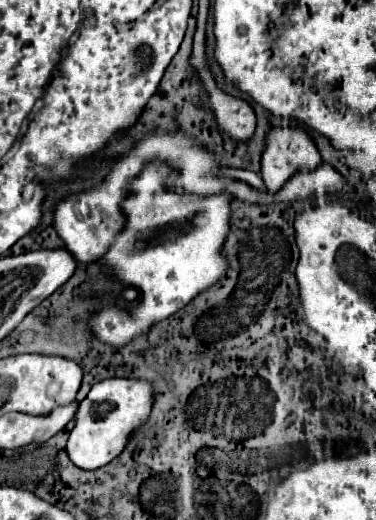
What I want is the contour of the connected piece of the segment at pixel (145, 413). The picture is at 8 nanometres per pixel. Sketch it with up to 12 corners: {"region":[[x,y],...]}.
{"region":[[104,379],[76,413],[80,469],[116,459],[150,419],[148,379]]}

